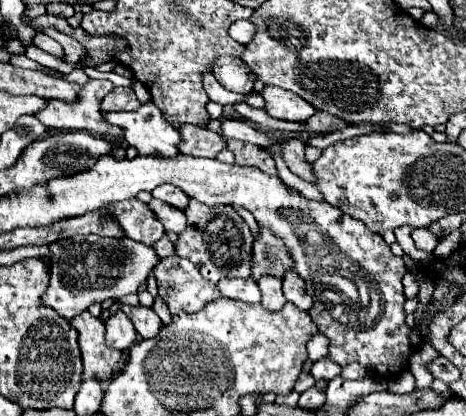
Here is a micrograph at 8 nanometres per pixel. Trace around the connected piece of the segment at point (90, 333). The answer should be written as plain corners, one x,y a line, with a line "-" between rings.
82,312
72,320
72,326
78,332
78,346
84,364
82,380
110,380
114,368
122,358
122,352
112,350
104,344
104,320
94,318
90,312

